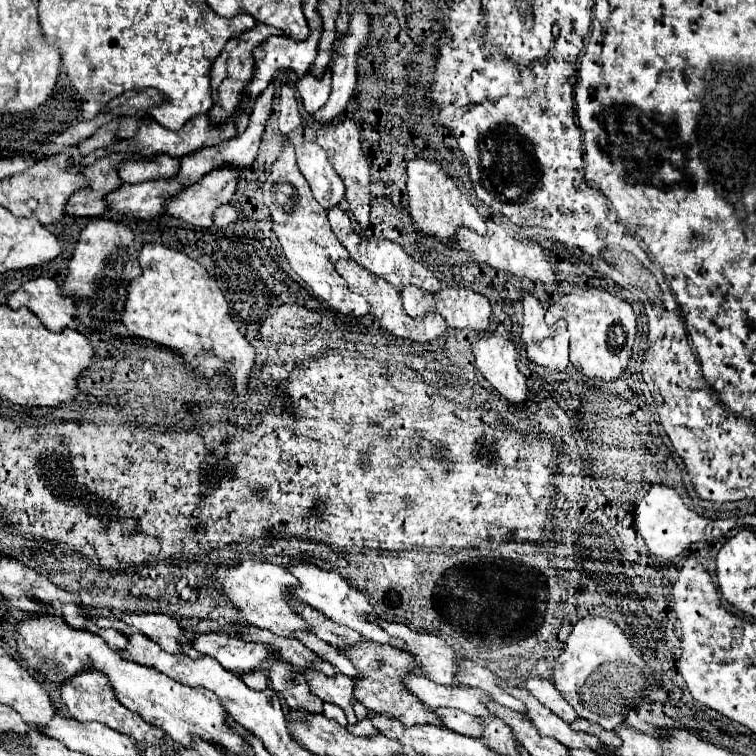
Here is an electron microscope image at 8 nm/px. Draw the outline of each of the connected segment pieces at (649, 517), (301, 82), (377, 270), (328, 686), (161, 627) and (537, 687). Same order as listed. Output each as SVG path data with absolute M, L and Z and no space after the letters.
M661 484L651 486L651 490L639 502L635 514L637 514L637 526L643 532L643 540L647 542L649 552L663 560L673 560L675 556L681 556L685 550L689 550L691 544L708 539L715 541L733 529L731 519L701 518L699 514L695 514L693 510L689 510L683 504L683 500L679 498L679 494L673 488L667 488Z
M329 72L319 80L313 74L305 74L303 78L299 78L295 82L299 94L301 94L301 104L303 108L313 114L317 112L329 98L329 90L331 90L331 78Z
M333 206L329 208L327 212L327 220L329 220L329 226L333 230L333 234L337 236L337 240L347 248L347 252L351 254L351 258L361 264L365 270L369 270L371 274L387 280L391 286L395 286L397 290L405 288L405 286L417 286L417 288L423 288L425 292L439 292L441 290L441 282L435 278L435 274L431 270L427 270L423 264L415 262L409 254L405 254L405 250L397 244L393 244L391 240L377 240L377 238L371 238L367 240L365 234L359 234L351 222L351 218L347 216L345 210L341 210L339 206Z
M303 670L305 682L309 684L309 690L321 698L323 702L333 702L337 706L343 708L349 724L355 724L355 714L353 714L353 678L345 676L345 674L337 674L337 676L325 676L323 672L317 670Z
M123 614L121 620L135 626L149 640L157 642L165 652L179 652L177 636L183 634L183 628L177 624L177 620L165 614Z
M529 678L529 680L525 682L525 688L527 688L543 706L547 706L555 716L563 718L565 722L577 720L575 710L573 710L565 700L561 700L561 694L557 694L555 686L553 686L549 680Z

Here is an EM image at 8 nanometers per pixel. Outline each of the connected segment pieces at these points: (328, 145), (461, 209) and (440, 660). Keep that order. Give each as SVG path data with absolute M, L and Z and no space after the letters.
M353 120L339 122L335 126L325 128L325 134L321 132L321 126L305 126L305 138L317 146L321 146L327 152L327 158L337 172L337 176L343 180L345 190L347 190L347 202L349 202L349 212L355 216L357 224L361 230L369 226L369 164L367 158L361 150L361 140L359 140L359 128L355 126Z
M417 158L407 164L407 194L409 194L409 214L415 230L423 236L435 238L439 244L449 244L457 228L471 228L477 234L485 234L485 218L475 210L469 198L457 188L455 180L447 176L447 172L429 160Z
M377 618L375 624L381 626L389 636L401 638L407 644L405 652L409 652L415 658L423 676L439 684L457 684L455 682L455 672L457 672L455 650L445 640L441 640L435 634L415 632L415 630L409 630L405 624L387 622L381 618Z

